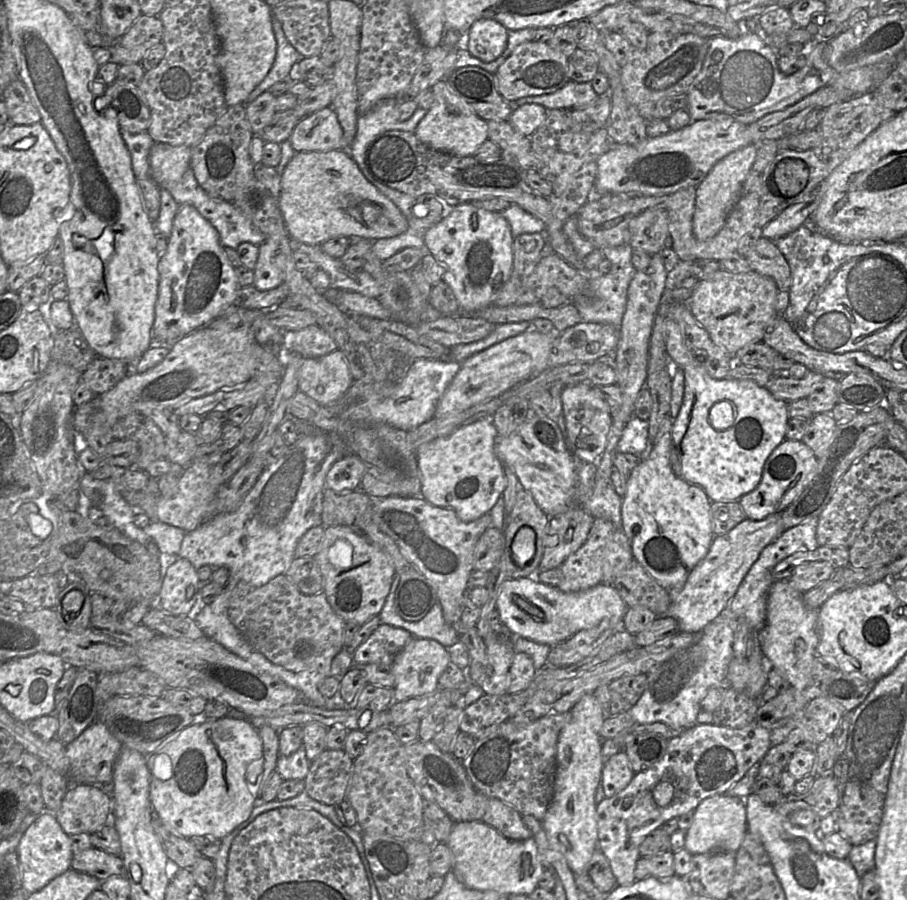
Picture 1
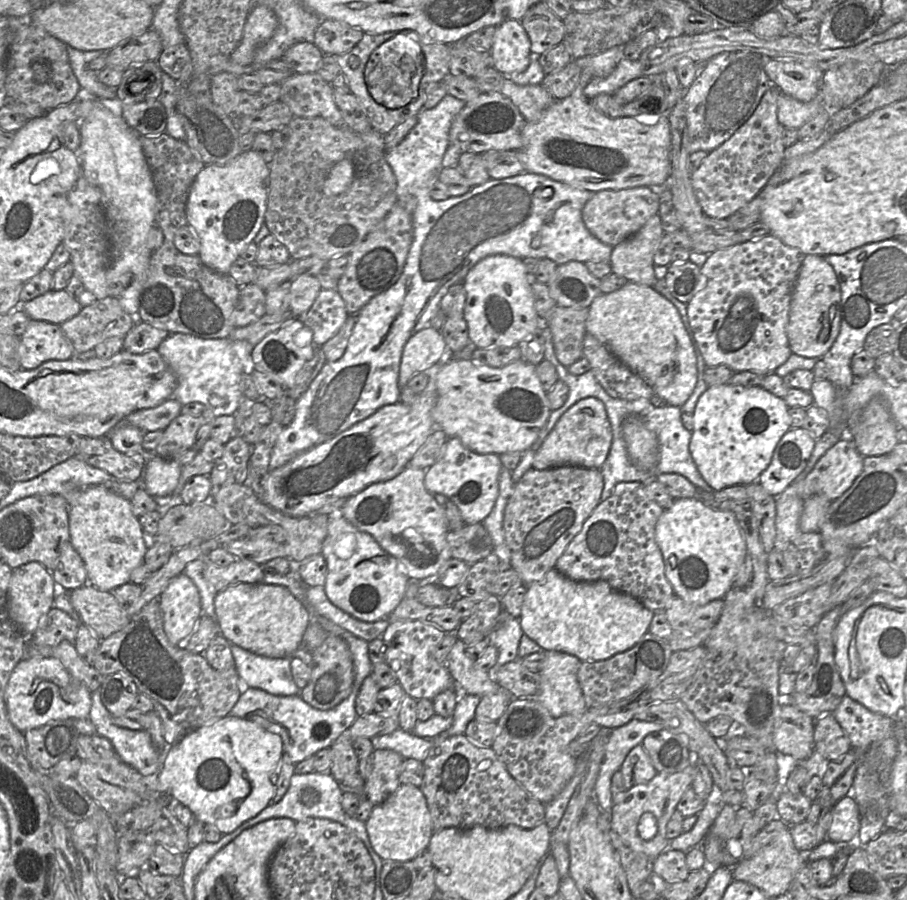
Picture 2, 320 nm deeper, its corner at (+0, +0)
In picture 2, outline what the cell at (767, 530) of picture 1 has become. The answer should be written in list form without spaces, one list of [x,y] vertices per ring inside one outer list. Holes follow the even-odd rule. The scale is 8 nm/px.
[[[840,439],[821,456],[804,478],[801,498],[806,500],[813,495],[821,495],[829,501],[839,498],[862,472],[863,460],[864,457],[858,452],[852,440]]]

